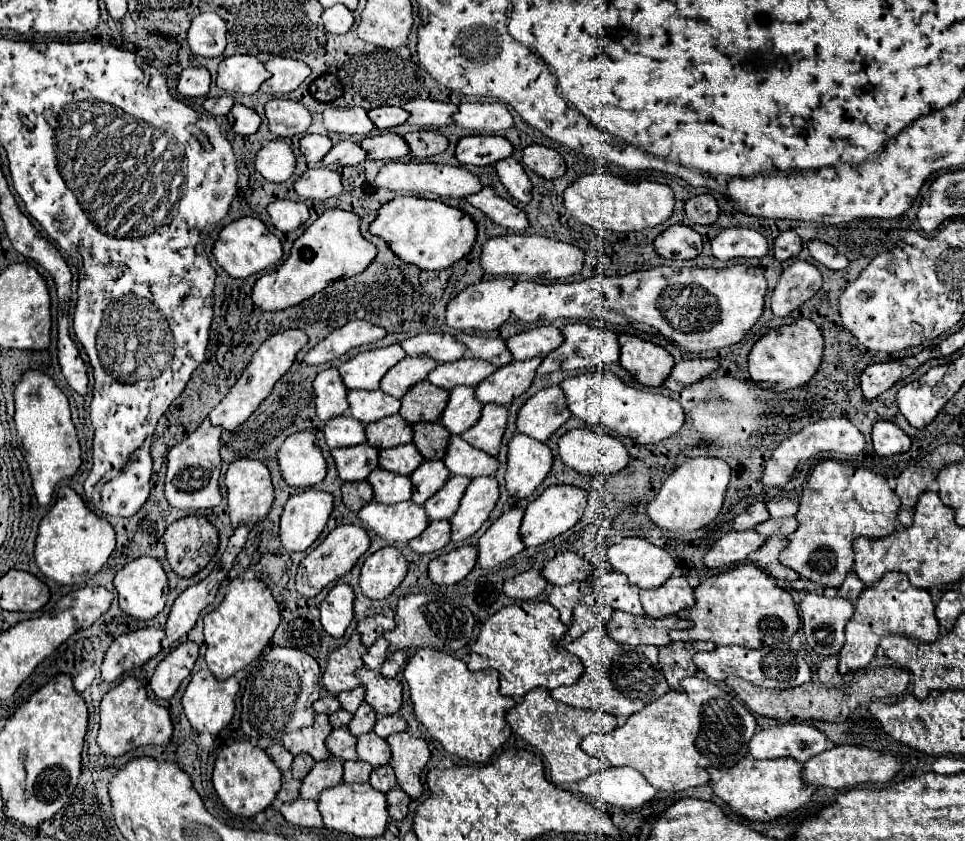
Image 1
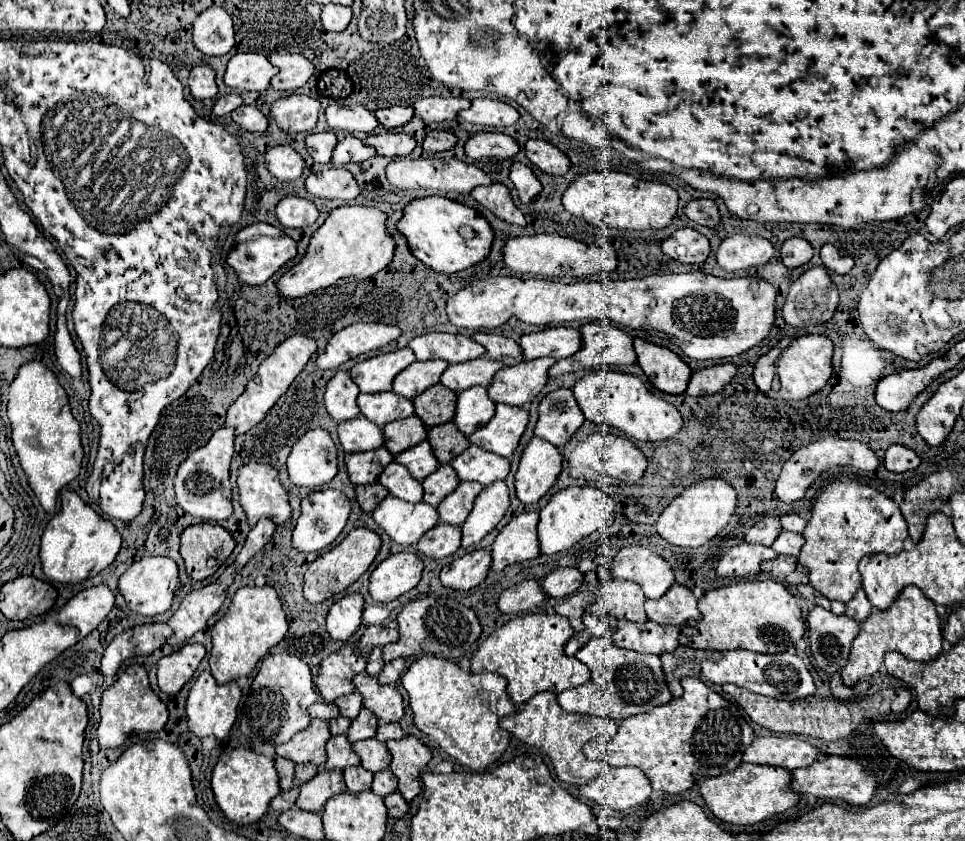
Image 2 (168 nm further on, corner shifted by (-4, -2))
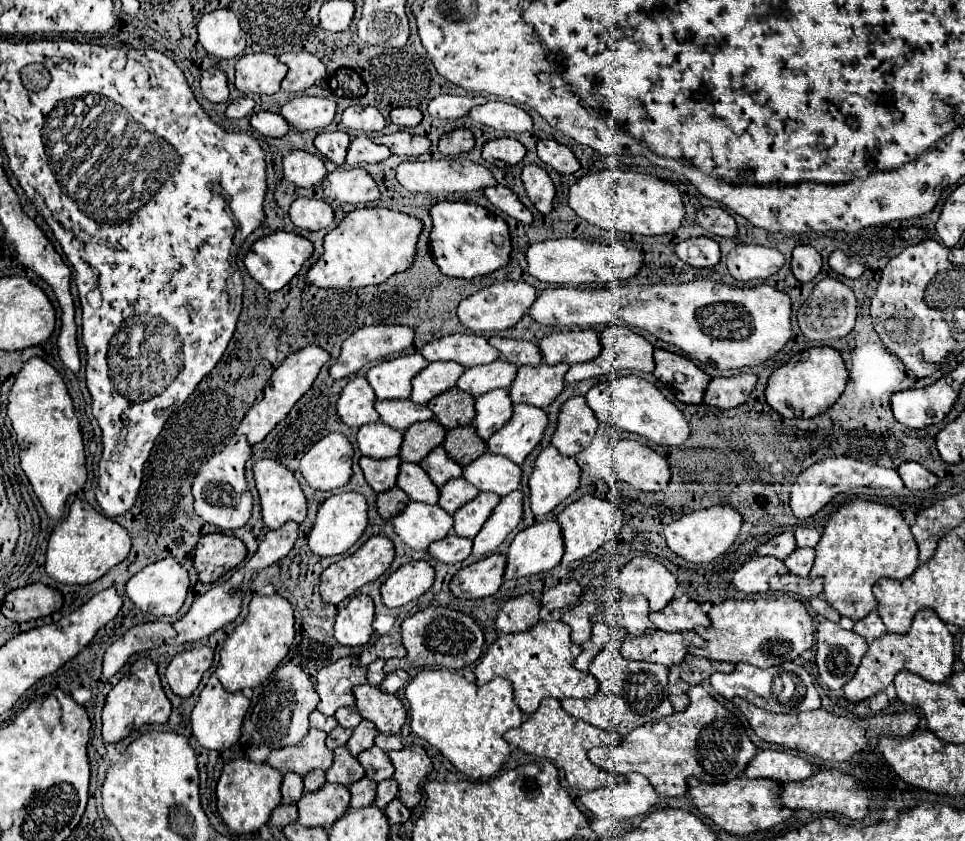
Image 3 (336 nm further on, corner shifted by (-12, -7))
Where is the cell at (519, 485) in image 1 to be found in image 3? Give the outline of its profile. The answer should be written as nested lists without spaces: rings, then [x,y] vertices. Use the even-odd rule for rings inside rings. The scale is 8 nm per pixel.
[[[554,446],[544,448],[528,478],[530,508],[536,516],[552,512],[564,498],[568,498],[580,482],[580,468],[574,458],[562,456]]]

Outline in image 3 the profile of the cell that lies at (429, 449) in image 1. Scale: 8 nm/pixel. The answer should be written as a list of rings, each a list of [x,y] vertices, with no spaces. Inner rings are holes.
[[[472,424],[448,430],[442,446],[458,464],[470,464],[486,452],[486,442],[476,434]]]

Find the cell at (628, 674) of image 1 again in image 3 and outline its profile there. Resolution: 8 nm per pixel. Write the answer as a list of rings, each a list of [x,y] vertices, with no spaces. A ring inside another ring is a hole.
[[[610,640],[592,660],[590,672],[598,680],[598,692],[590,698],[566,698],[562,700],[564,710],[584,720],[592,726],[604,728],[608,732],[626,736],[634,728],[664,718],[674,712],[672,702],[668,698],[668,668],[650,662],[634,662],[626,660],[620,654],[620,640]]]

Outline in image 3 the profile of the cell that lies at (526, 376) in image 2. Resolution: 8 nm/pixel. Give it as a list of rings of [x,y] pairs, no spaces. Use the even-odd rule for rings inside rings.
[[[540,364],[540,366],[522,366],[510,386],[512,402],[524,402],[538,408],[546,408],[564,388],[564,374],[568,364]]]

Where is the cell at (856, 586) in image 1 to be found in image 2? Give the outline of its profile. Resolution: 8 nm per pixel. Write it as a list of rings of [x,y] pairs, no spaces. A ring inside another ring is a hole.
[[[860,589],[860,593],[856,593],[856,597],[854,597],[852,601],[848,601],[848,605],[846,605],[846,615],[852,617],[854,621],[862,623],[862,621],[868,617],[868,613],[872,613],[872,605],[870,605],[866,593]]]

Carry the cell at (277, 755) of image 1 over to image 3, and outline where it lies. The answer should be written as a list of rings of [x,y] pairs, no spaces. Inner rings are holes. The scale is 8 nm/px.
[[[286,772],[282,782],[282,802],[284,804],[296,804],[304,794],[302,788],[302,776],[296,772]]]

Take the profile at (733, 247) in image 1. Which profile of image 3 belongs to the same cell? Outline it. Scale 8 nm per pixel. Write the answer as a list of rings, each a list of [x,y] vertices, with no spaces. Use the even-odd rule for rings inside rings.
[[[738,244],[726,258],[728,272],[742,282],[760,280],[776,274],[784,264],[784,256],[768,246]]]

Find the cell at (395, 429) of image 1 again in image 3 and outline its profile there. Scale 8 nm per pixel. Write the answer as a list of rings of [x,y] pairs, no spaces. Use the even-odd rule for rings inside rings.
[[[426,420],[410,426],[404,432],[404,442],[400,448],[400,460],[404,462],[420,462],[430,454],[432,448],[444,442],[446,428],[442,428],[436,420]]]

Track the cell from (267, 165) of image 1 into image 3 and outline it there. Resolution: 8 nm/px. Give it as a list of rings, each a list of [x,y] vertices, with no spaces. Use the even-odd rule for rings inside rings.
[[[292,150],[290,154],[286,154],[282,160],[282,170],[286,180],[302,188],[316,186],[326,176],[326,168],[322,160],[302,150]]]

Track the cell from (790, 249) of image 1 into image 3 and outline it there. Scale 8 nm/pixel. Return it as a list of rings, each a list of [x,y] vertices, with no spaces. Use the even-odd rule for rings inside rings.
[[[800,244],[794,248],[794,252],[792,252],[792,274],[800,282],[812,280],[820,272],[820,268],[822,268],[822,258],[820,258],[816,248],[812,248],[808,244]]]

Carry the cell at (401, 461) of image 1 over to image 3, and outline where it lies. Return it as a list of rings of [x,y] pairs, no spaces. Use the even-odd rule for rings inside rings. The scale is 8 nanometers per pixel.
[[[438,446],[436,450],[432,450],[432,454],[428,454],[422,462],[420,462],[422,470],[430,476],[430,480],[436,484],[436,486],[442,486],[446,484],[448,480],[452,478],[458,478],[462,476],[462,468],[448,458],[448,454],[444,452],[442,446]]]

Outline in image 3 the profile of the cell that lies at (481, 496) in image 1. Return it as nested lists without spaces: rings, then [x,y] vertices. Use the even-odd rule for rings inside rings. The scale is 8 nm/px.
[[[516,490],[500,498],[496,510],[492,512],[492,518],[488,518],[480,534],[476,534],[472,554],[482,558],[496,552],[496,548],[520,524],[520,520],[522,520],[522,492]]]

